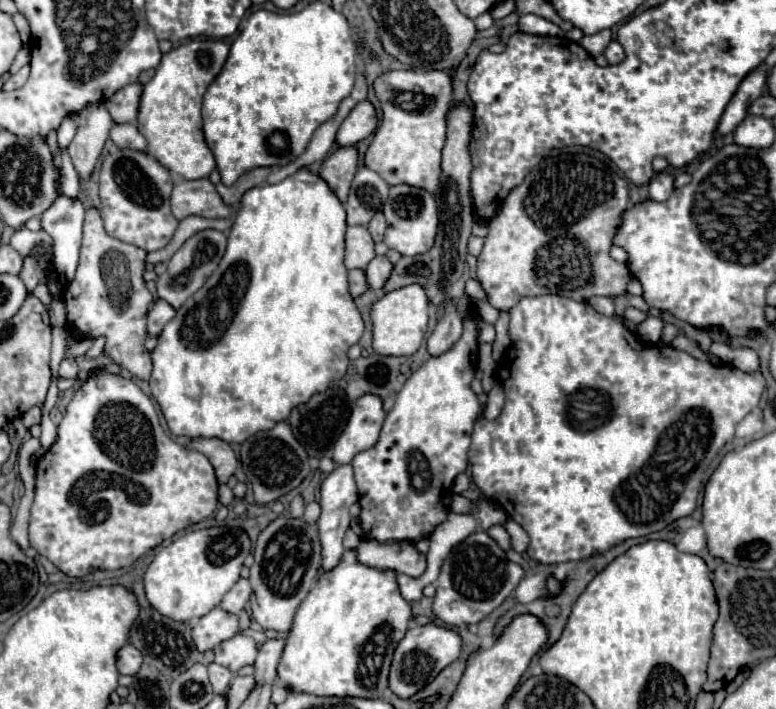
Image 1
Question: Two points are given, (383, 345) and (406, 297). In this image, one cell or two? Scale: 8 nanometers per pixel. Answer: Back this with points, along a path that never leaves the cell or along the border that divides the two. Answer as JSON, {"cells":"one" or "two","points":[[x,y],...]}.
{"cells":"one","points":[[403,322]]}

